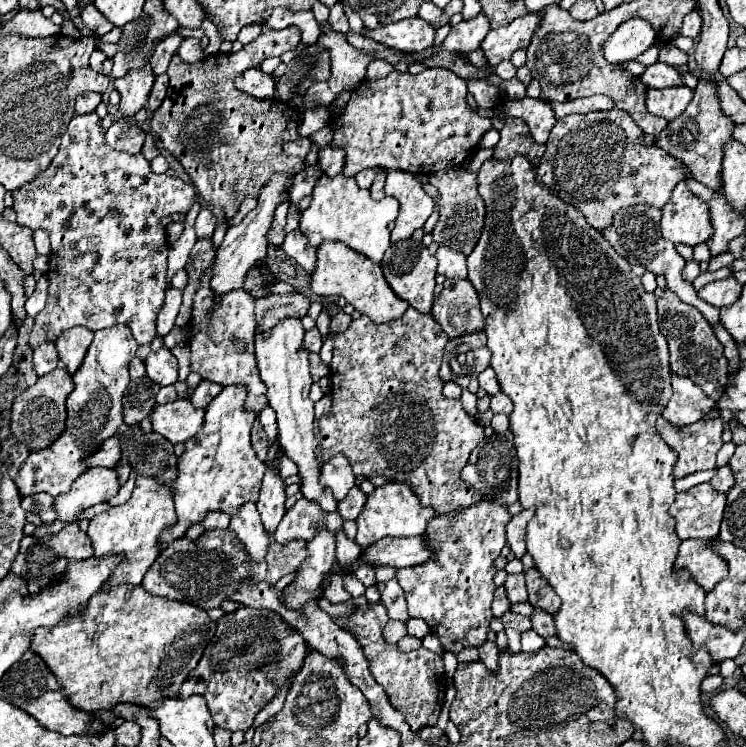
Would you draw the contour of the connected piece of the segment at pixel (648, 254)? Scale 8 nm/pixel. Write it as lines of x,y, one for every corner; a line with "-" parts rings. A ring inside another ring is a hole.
635,205
635,207
629,207
625,211
619,211
613,219
613,225
603,231
605,239
613,245
613,249
623,257
627,259
627,263
631,265
641,265
645,267
647,271
653,271
655,275
663,275
665,281
667,281
667,287
677,293
677,297
687,303
687,305
693,305
697,307
703,317
709,321
711,327
715,325
721,325
719,323
719,309
715,309
713,305
705,303
703,299
699,299
695,287
691,283
687,283
683,277
681,277
681,271
685,267
685,259
675,251
675,245
673,243
667,243
663,239
663,235
659,235
659,219
661,219
661,211
655,209
655,207
647,207
647,205

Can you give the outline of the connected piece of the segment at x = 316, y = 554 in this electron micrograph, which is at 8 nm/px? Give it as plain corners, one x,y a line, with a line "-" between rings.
319,531
313,541
307,543
307,557
297,569
297,579
283,591
281,599
291,609
301,609
309,599
319,599
319,583
325,573
331,571
335,561
335,535
331,531

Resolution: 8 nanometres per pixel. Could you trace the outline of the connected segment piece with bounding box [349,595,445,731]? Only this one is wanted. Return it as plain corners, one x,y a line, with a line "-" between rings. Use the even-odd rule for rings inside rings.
365,595
363,597
351,597
349,601
357,601
355,603
357,611
363,611
359,615
359,627
357,627
355,635
357,637
371,635
371,643
361,643
361,647
363,647
363,653
367,655
371,675
387,691
391,705
395,705
395,709
399,709
405,715
407,723
413,731
419,731
423,725
435,725
437,717
441,713
443,701
445,701
445,669
443,669
441,655
435,655
425,647
421,647
419,651
403,653
403,651
399,651
399,647
395,643
387,643
385,639
373,639
375,633
383,631
383,625
389,619
387,609
381,603
369,605
-
369,607
373,609
373,615
379,615
379,619
373,621
373,625
369,621
369,613
365,613
365,611
369,611

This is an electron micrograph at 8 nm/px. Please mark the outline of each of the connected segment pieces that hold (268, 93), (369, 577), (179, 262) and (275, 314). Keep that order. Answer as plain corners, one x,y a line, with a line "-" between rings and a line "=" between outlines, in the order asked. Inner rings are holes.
247,69
243,75
239,75
235,79
235,87
257,99
273,97
273,79
267,73
263,73
261,69
=
359,565
359,567
353,571
353,575
355,575
365,587
369,587
369,585
375,583
375,569
373,569
371,565
=
195,203
195,205
189,209
189,213
185,215
185,223
183,223
183,225
185,225
183,235
181,235
173,245
169,245
169,279
173,277
173,273
175,273
177,269
183,269
183,267
185,267
187,257
189,257
189,253
191,253
195,241
197,241
193,227
195,227
195,219
197,219
199,209
201,209
199,203
=
301,293
297,295
267,295
265,299
255,299
255,315
257,315
257,327
263,323
263,327
273,327
279,323
279,319
285,319
289,315
301,315
305,317
309,309
309,299

